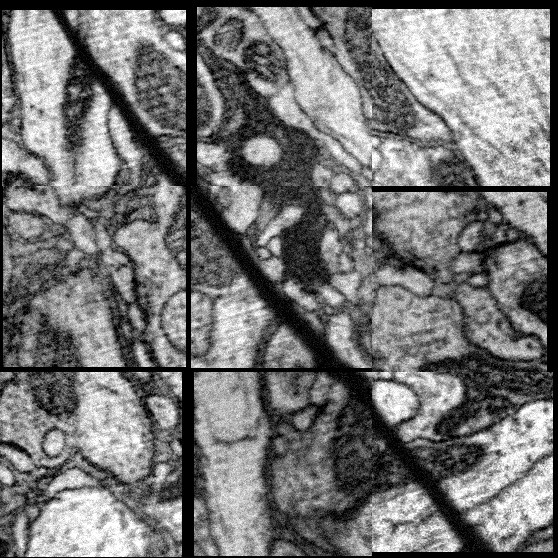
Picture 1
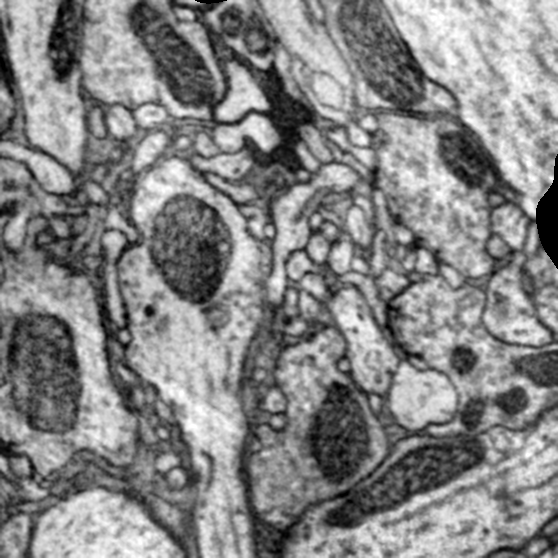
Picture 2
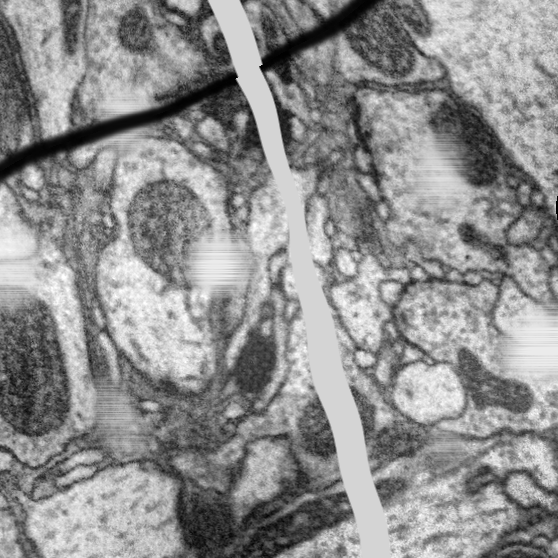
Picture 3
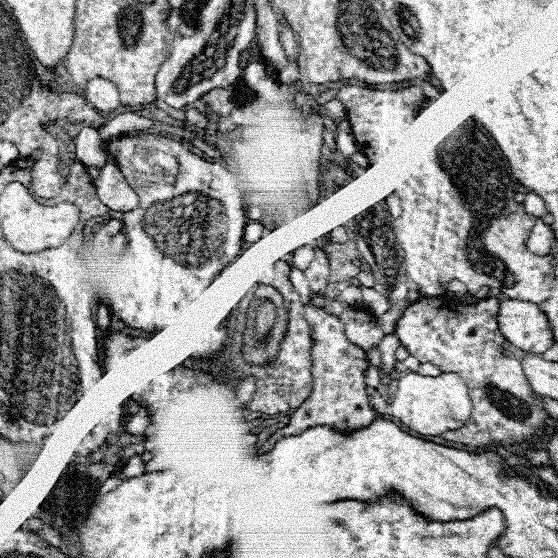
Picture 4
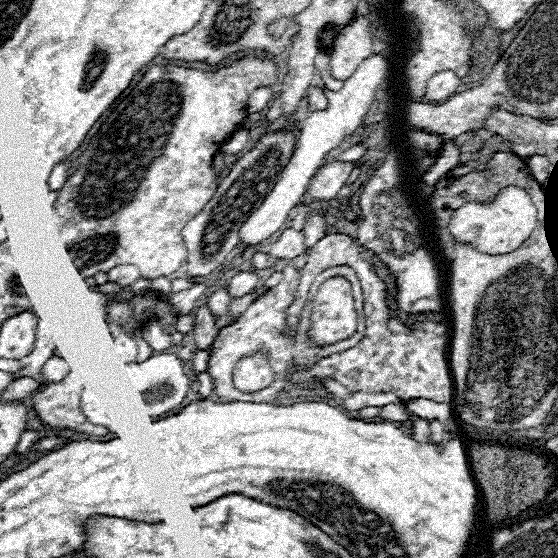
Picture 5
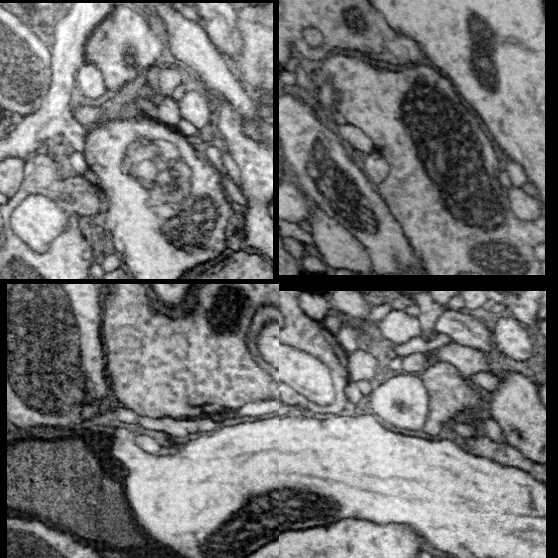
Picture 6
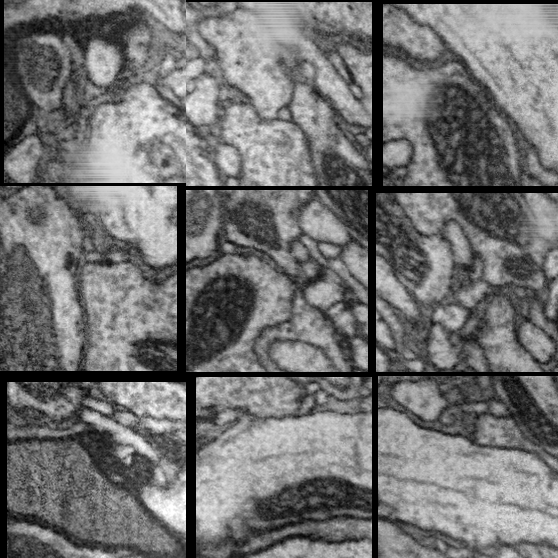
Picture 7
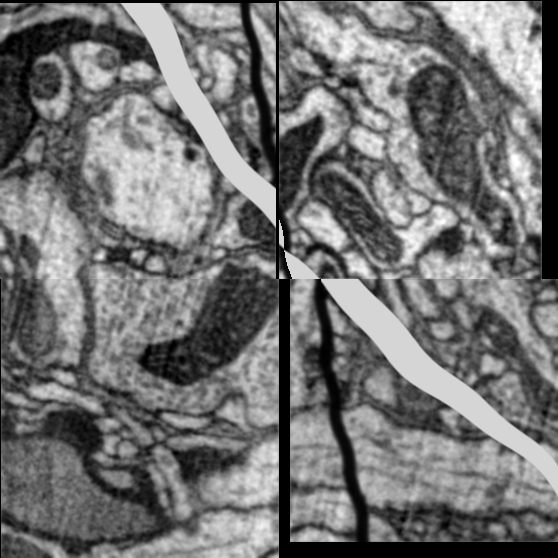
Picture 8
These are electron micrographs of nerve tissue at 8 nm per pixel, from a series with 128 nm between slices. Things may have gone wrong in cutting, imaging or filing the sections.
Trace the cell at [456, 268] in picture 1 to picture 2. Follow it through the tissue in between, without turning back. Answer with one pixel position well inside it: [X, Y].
[497, 248]

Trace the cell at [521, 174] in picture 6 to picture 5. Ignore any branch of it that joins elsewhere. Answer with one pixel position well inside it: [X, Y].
[57, 178]

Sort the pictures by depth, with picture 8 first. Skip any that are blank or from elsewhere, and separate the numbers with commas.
8, 7, 6, 5, 4, 3, 2, 1

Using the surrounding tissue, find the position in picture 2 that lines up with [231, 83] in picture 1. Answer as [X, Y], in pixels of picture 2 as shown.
[236, 65]

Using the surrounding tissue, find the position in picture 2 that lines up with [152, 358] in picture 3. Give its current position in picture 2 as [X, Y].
[172, 359]

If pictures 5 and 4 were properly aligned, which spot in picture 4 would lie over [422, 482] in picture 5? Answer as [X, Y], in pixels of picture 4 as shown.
[172, 503]

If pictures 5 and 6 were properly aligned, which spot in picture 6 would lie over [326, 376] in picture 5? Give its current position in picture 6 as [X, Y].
[267, 391]

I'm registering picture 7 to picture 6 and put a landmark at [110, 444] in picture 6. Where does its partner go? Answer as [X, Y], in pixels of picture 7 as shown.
[109, 448]

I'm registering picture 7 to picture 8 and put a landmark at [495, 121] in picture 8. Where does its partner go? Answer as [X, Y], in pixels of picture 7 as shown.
[517, 132]

